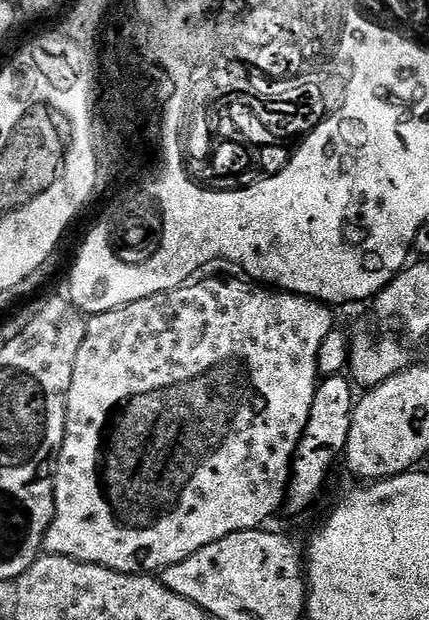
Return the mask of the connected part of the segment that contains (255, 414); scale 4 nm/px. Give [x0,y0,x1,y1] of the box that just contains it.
[43,278,323,576]

